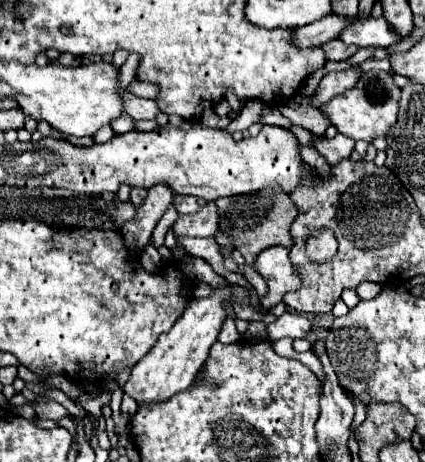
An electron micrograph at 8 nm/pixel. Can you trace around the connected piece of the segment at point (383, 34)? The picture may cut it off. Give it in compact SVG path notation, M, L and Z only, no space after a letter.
M366 18L366 20L354 20L354 24L346 26L342 34L338 36L344 44L354 44L358 48L368 46L390 46L396 42L394 32L390 32L390 26L384 18Z

